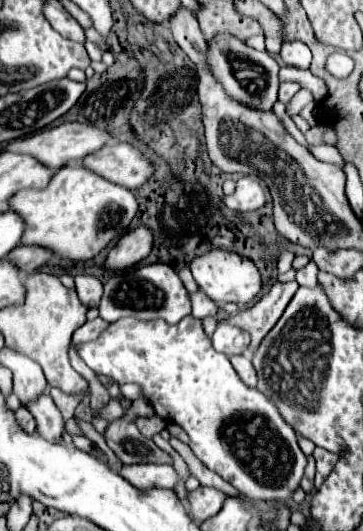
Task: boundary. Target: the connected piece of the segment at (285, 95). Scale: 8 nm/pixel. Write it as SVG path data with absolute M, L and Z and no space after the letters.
M282 83L279 86L278 100L284 101L284 104L288 104L298 89L300 89L298 83Z

